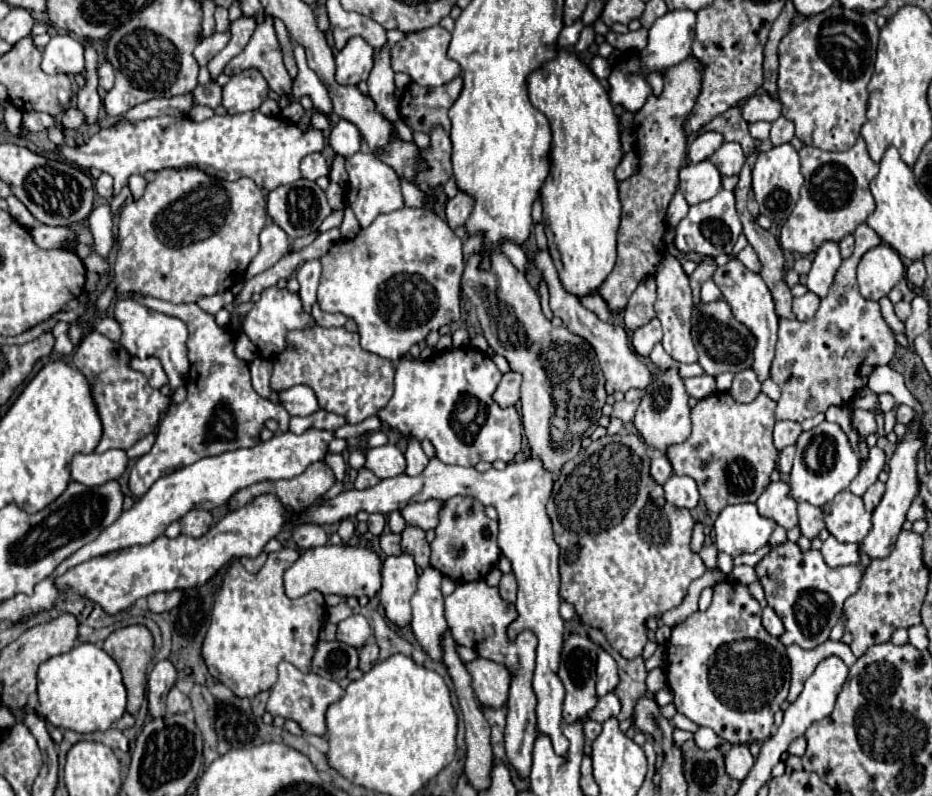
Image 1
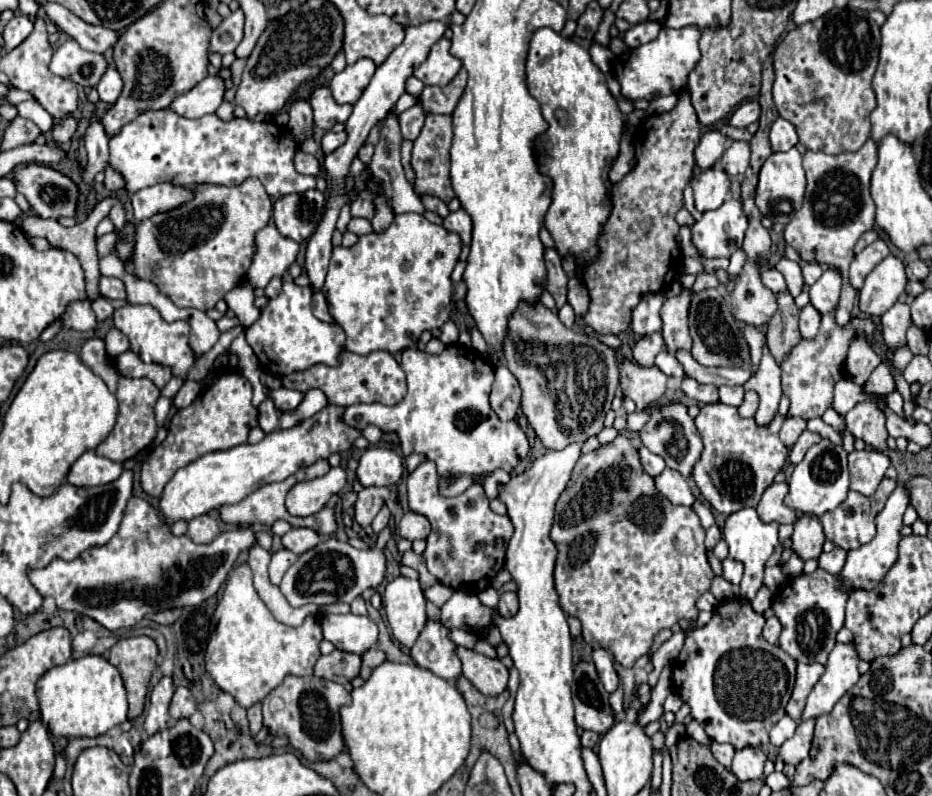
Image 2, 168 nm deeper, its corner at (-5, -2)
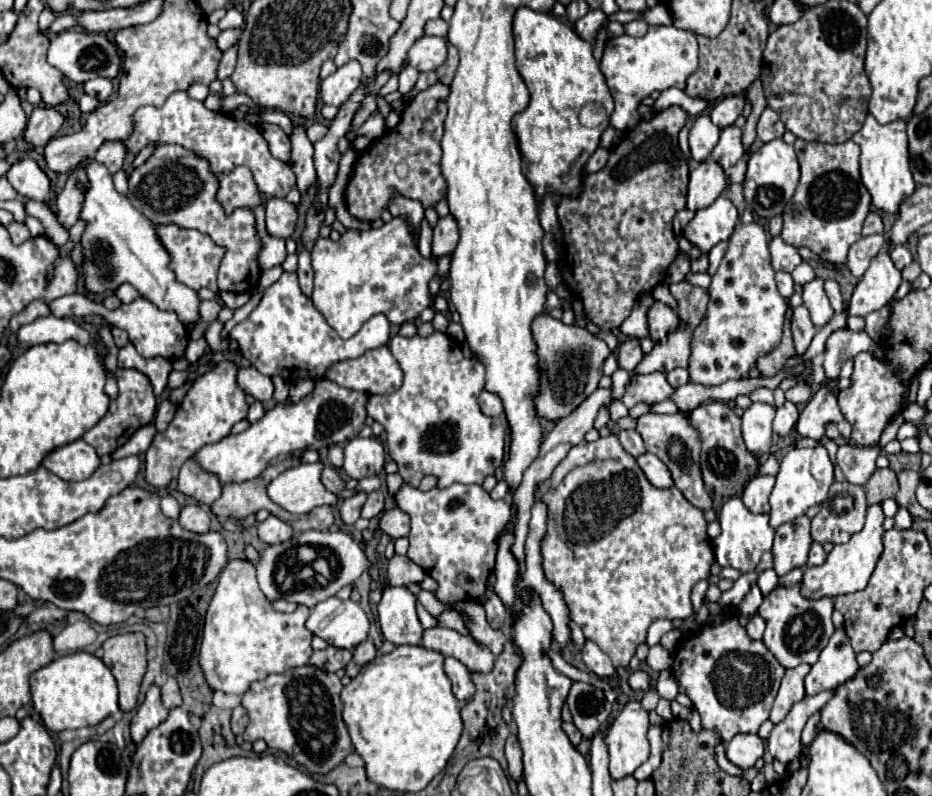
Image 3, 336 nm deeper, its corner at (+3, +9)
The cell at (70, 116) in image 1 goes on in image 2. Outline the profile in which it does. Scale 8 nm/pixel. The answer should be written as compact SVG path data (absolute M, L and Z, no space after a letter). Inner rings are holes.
M66 117L62 119L62 123L54 125L52 129L52 137L56 143L66 143L72 139L72 135L76 133L76 127L78 127L78 121L74 117Z

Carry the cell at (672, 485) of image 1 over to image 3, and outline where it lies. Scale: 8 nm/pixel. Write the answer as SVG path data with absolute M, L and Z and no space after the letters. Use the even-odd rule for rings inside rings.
M646 452L646 454L642 454L640 458L636 458L636 462L638 462L638 466L642 468L642 472L646 474L646 478L648 478L656 488L670 488L670 486L674 484L670 470L668 470L666 464L664 464L660 458L656 458L654 454Z

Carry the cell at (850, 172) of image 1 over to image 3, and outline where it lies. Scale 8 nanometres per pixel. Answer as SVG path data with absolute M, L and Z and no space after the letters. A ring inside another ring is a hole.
M796 140L794 144L800 162L800 182L794 198L784 208L784 230L780 238L796 248L808 248L822 260L844 264L848 248L862 238L860 230L870 212L870 194L860 180L858 158L860 146L852 140L844 144L822 144Z

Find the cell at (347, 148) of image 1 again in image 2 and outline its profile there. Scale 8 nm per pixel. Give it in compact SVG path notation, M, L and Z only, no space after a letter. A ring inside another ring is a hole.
M328 131L322 139L322 151L328 155L332 151L336 151L340 145L344 145L344 141L348 139L348 133L334 133L334 131Z

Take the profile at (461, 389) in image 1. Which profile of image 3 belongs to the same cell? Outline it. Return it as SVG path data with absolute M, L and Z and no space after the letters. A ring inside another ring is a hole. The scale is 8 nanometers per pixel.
M434 332L426 338L412 336L404 338L400 334L392 336L388 342L390 352L398 360L404 372L404 384L388 396L372 396L368 402L368 416L380 422L386 430L386 448L390 458L398 464L398 474L410 486L420 486L424 476L434 476L436 488L446 488L450 484L482 484L486 476L502 464L504 458L504 428L498 418L484 416L478 406L480 384L484 384L486 370L480 362L464 358L460 344L444 332Z

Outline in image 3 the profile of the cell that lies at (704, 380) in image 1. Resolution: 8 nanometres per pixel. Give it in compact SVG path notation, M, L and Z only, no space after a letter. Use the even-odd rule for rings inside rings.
M676 368L676 370L668 372L668 374L666 374L666 378L668 378L668 382L670 382L670 386L672 386L672 388L684 386L684 384L688 382L688 370L684 370L684 368Z

